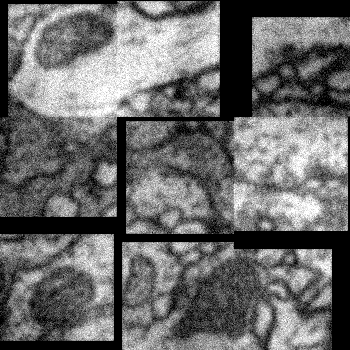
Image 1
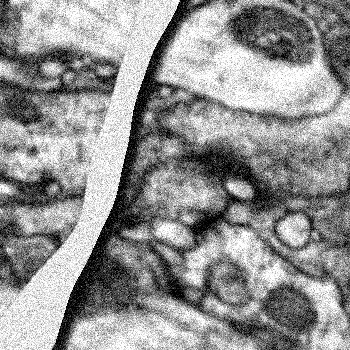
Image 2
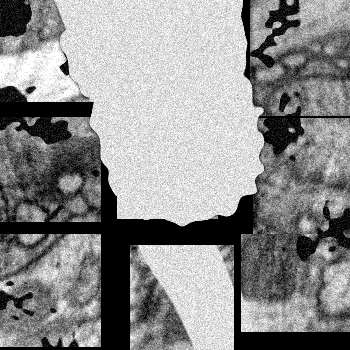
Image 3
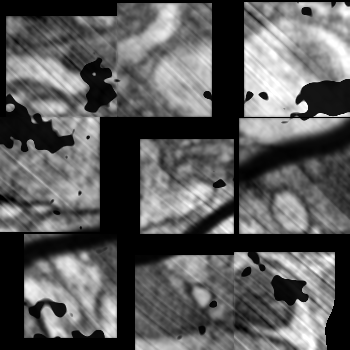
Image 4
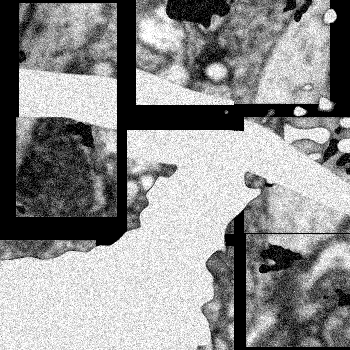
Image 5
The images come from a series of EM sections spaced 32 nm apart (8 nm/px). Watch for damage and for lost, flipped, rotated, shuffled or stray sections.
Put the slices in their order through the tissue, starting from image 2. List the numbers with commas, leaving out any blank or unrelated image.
2, 3, 1, 5, 4

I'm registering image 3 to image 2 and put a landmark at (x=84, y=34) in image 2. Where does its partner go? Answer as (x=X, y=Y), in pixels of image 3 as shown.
(x=320, y=22)

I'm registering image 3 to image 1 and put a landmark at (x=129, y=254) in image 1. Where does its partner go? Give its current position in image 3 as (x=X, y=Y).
(x=82, y=249)

